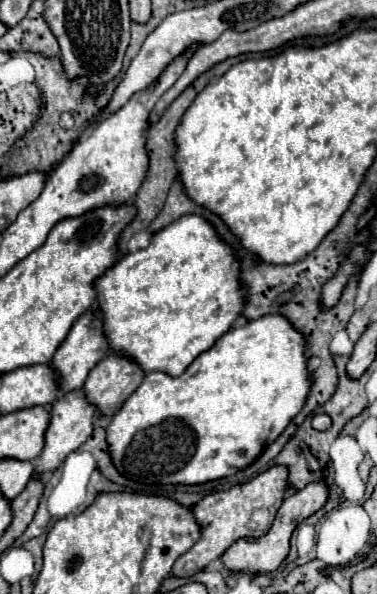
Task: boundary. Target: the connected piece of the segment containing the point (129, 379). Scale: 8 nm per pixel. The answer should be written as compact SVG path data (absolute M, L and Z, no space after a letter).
M110 352L90 370L82 390L98 414L114 416L142 380L144 372L130 358L118 358Z

